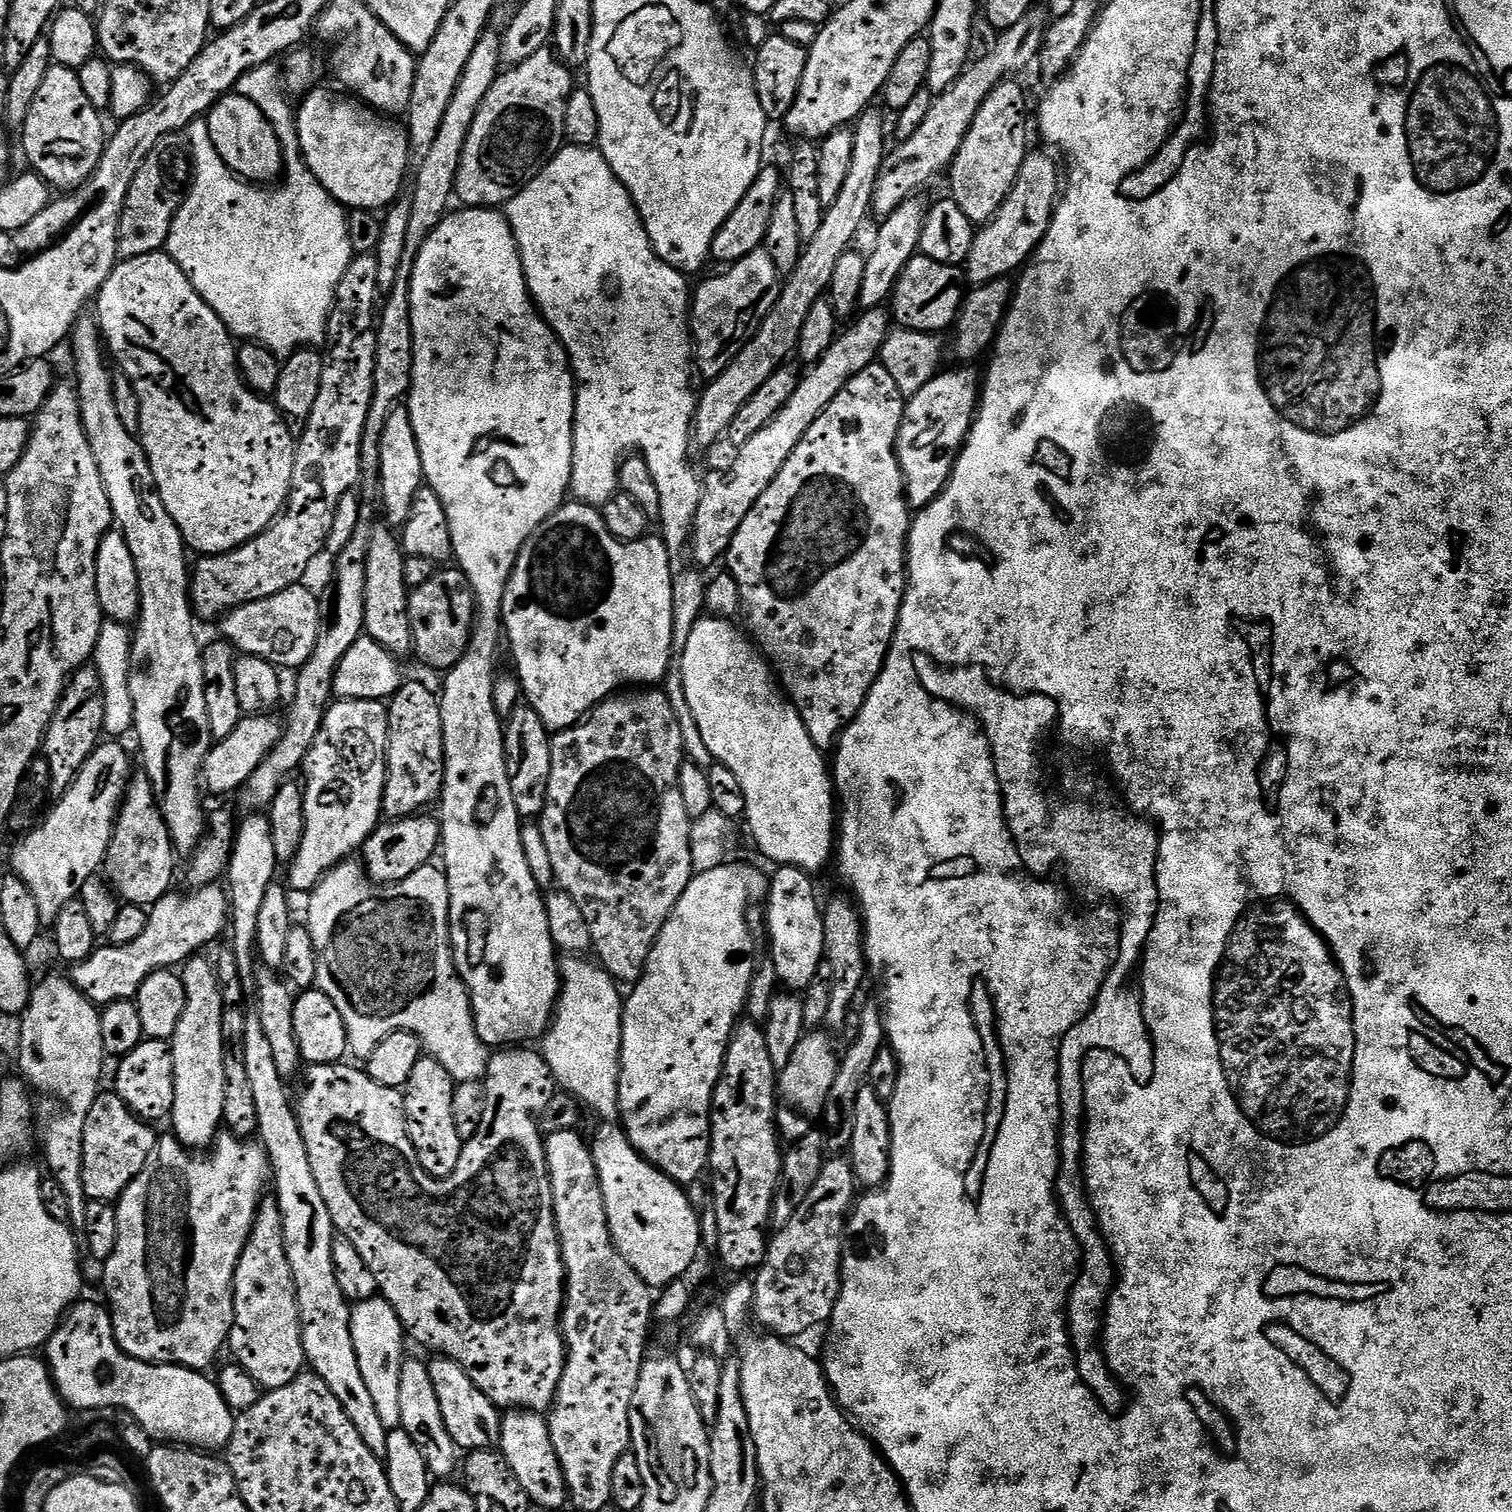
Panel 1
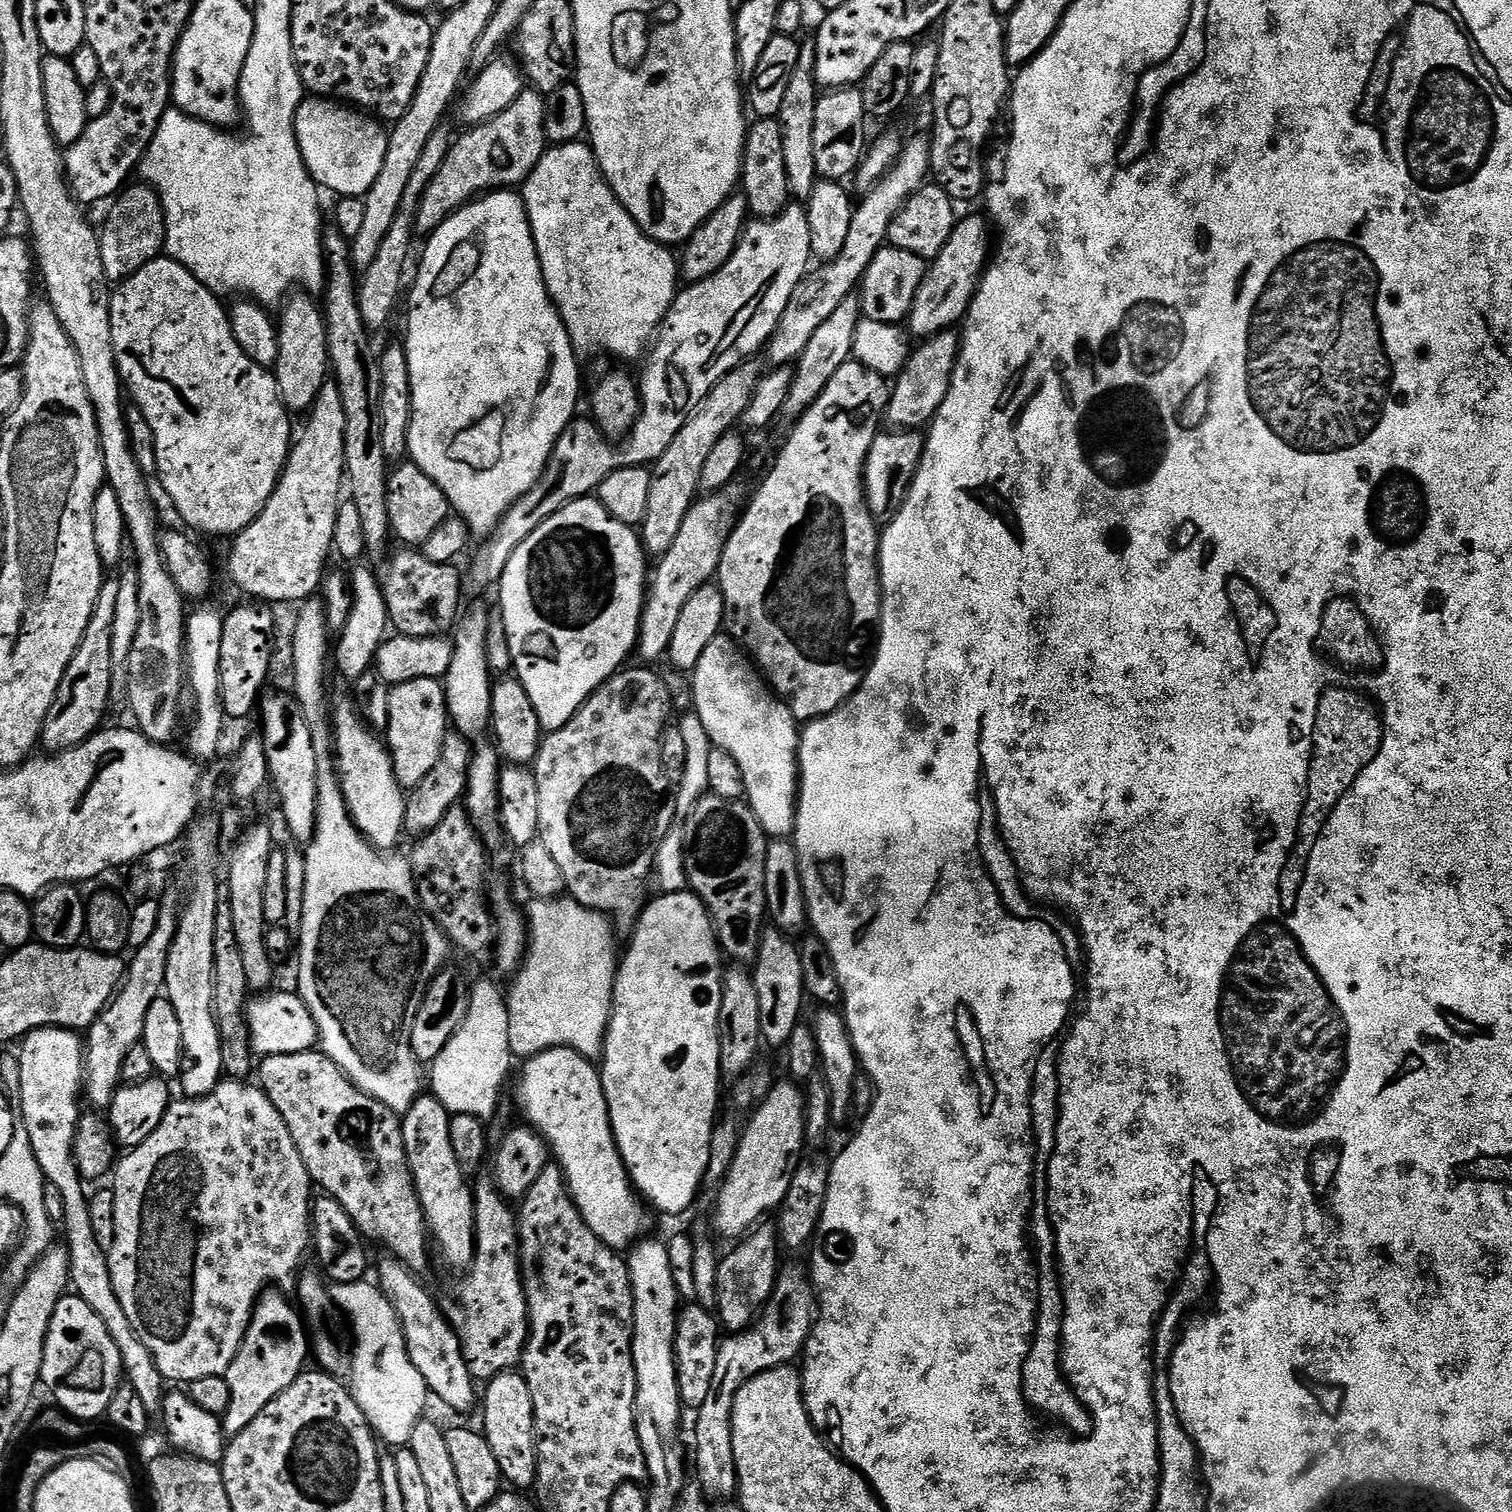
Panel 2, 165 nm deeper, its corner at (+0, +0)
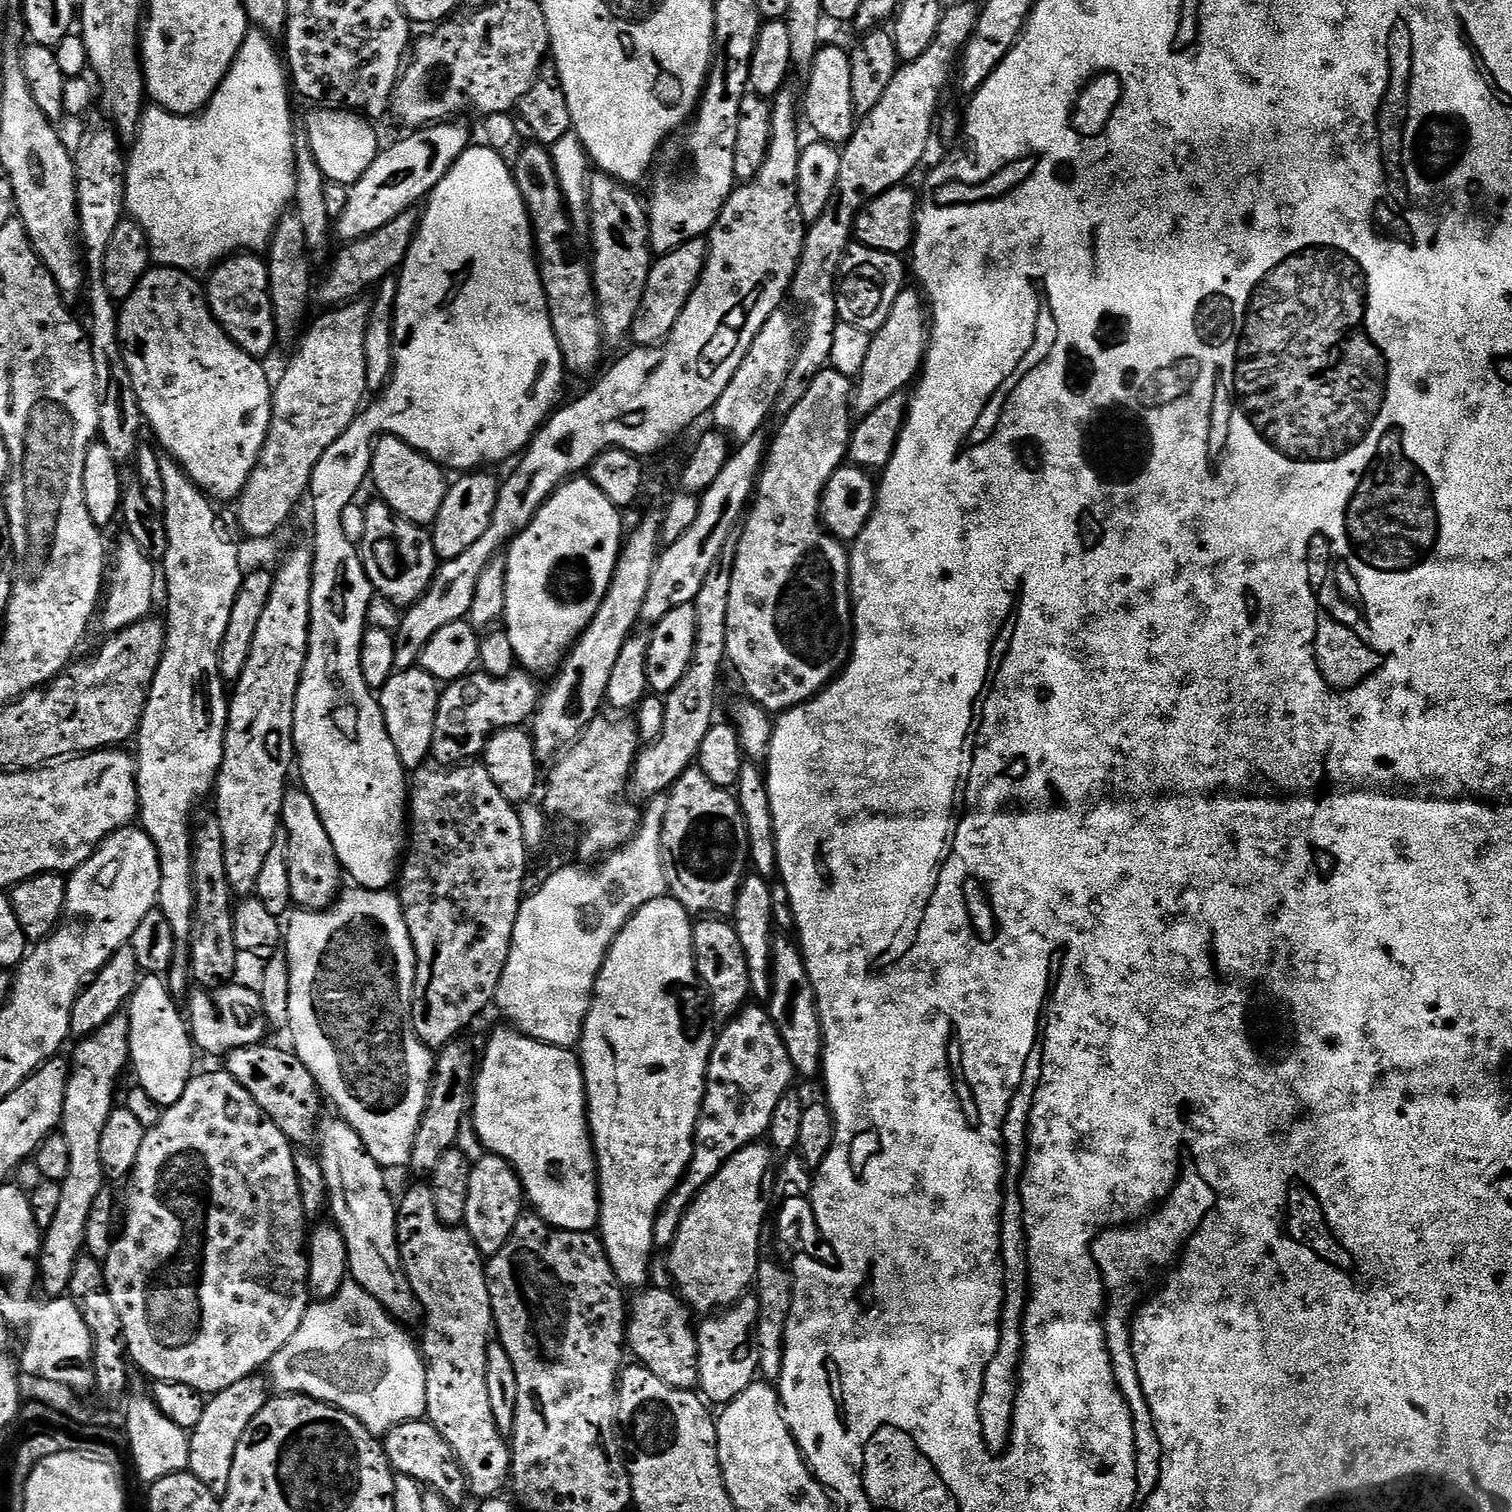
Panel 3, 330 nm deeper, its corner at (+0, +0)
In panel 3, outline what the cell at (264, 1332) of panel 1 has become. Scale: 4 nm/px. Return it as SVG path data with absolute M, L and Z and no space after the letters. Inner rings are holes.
M257 1374L242 1378L242 1382L234 1382L234 1386L226 1386L226 1390L215 1393L205 1403L202 1419L198 1426L190 1430L192 1453L188 1459L187 1471L216 1495L222 1498L226 1494L226 1486L230 1486L230 1466L234 1466L234 1450L238 1450L238 1442L242 1442L242 1434L246 1434L246 1426L254 1422L254 1414L262 1410L262 1406L270 1399L270 1388L265 1377Z

